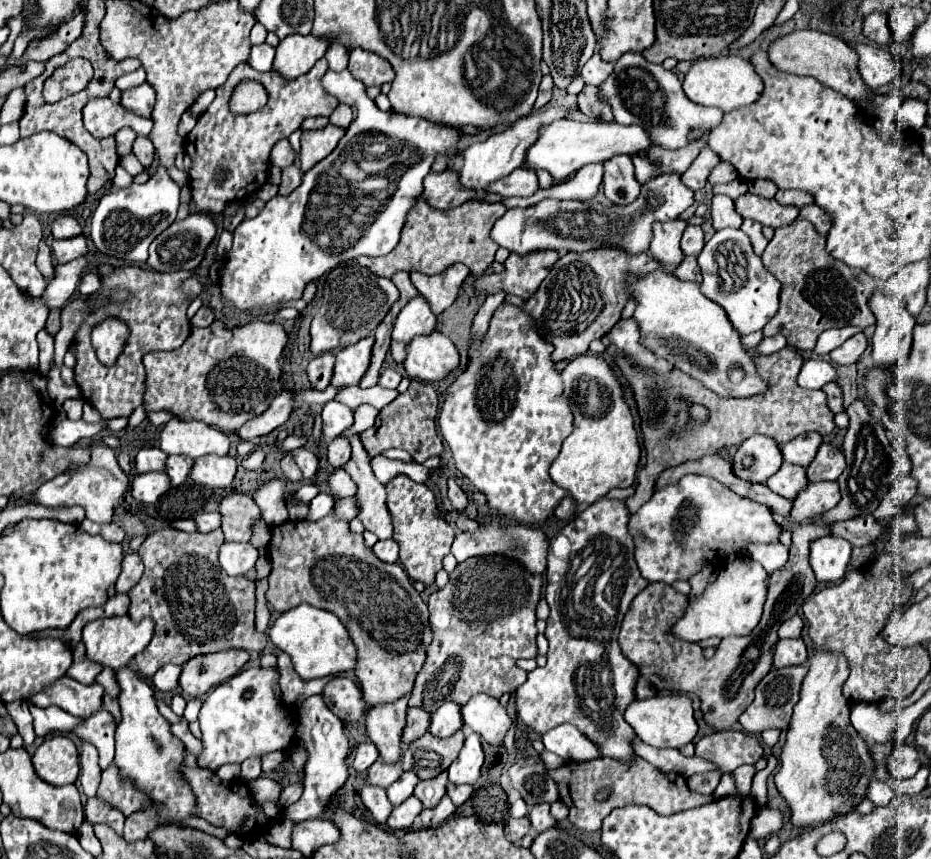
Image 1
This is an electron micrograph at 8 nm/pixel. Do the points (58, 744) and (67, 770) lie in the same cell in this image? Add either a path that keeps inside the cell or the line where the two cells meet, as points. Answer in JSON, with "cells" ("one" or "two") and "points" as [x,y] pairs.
{"cells":"one","points":[[63,757]]}

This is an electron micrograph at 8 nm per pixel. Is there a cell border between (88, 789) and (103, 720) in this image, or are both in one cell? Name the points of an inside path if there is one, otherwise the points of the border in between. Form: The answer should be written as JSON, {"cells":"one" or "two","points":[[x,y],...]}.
{"cells":"two","points":[[80,739],[85,739],[94,744],[94,747],[98,750],[99,766],[102,771]]}

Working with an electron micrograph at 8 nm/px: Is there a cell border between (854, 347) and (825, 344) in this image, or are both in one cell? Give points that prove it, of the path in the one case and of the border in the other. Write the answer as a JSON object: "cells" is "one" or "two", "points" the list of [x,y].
{"cells":"two","points":[[828,358],[828,355],[835,348],[840,348],[845,340],[862,331]]}

